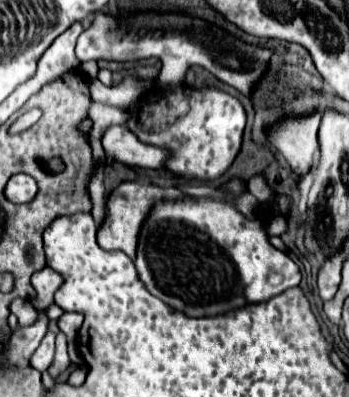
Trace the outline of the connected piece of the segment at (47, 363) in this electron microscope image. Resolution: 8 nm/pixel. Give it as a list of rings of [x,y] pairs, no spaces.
[[[47,333],[39,345],[39,349],[33,353],[31,357],[31,365],[37,371],[47,371],[53,363],[53,355],[55,355],[55,333]]]

